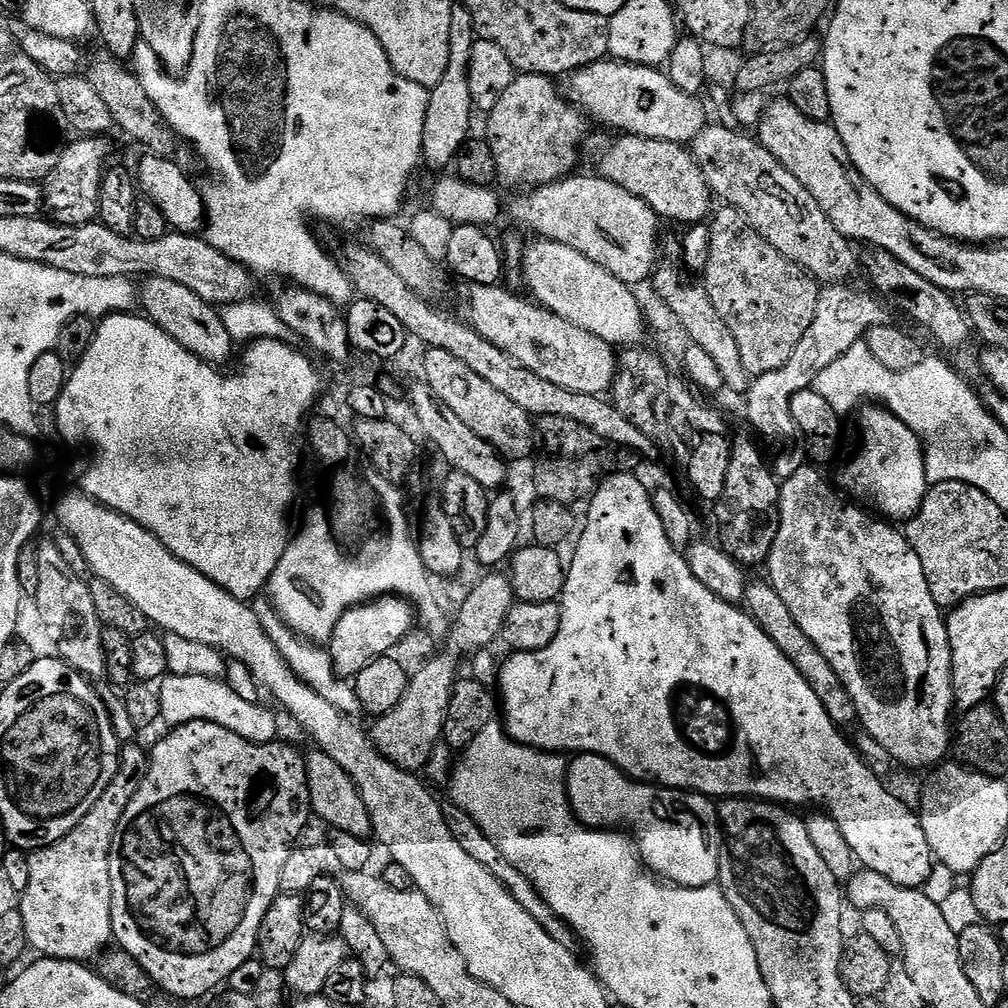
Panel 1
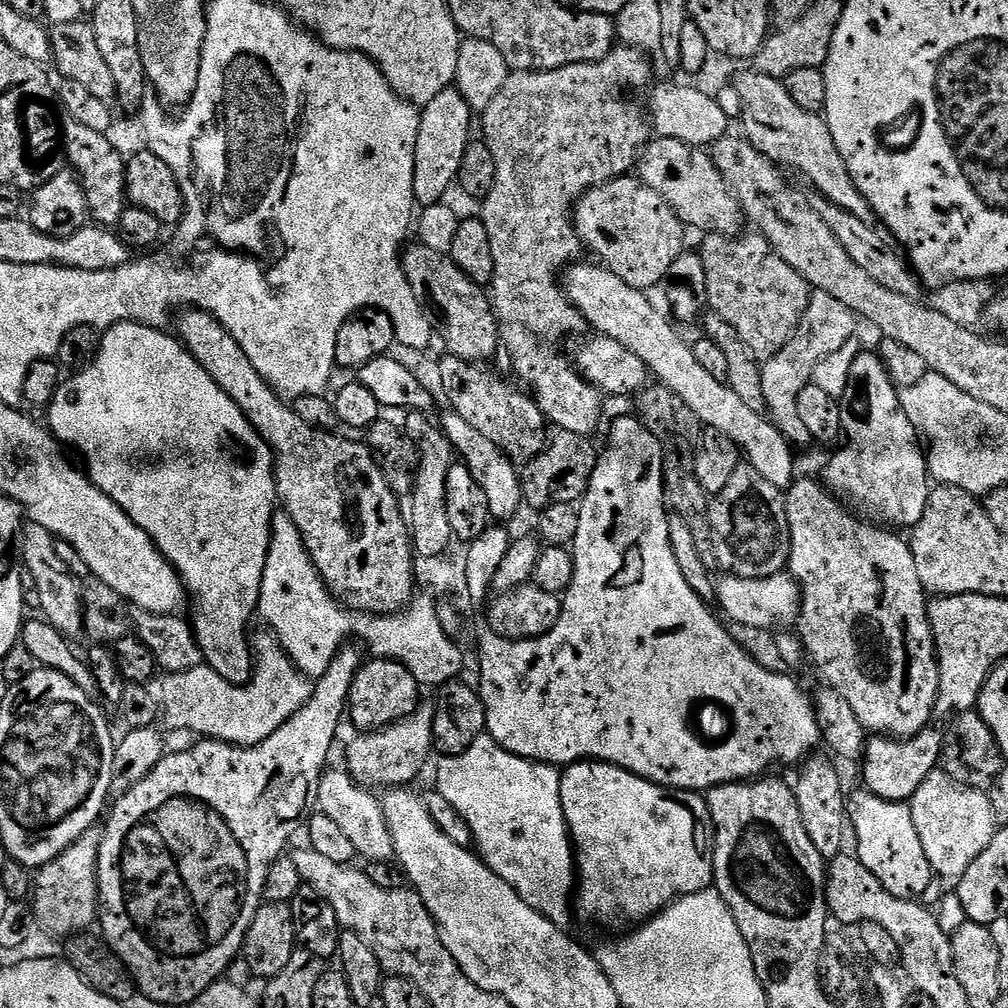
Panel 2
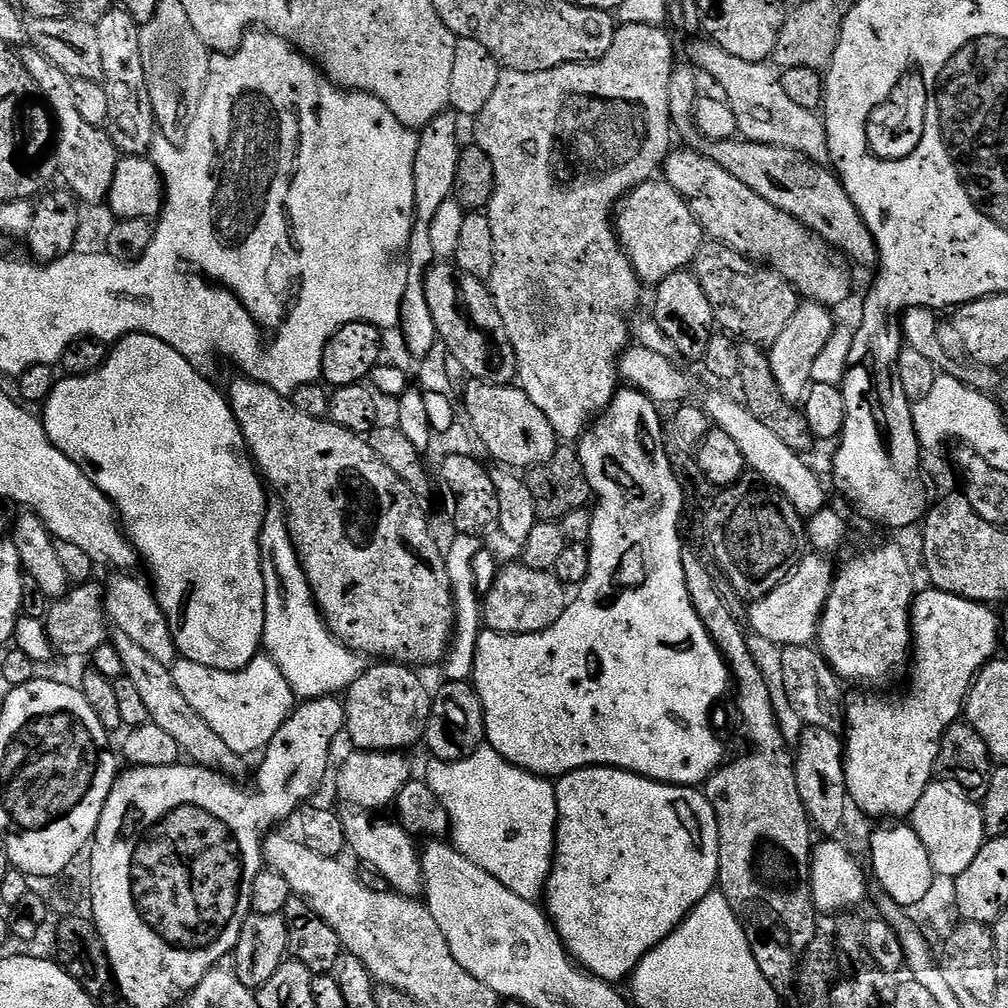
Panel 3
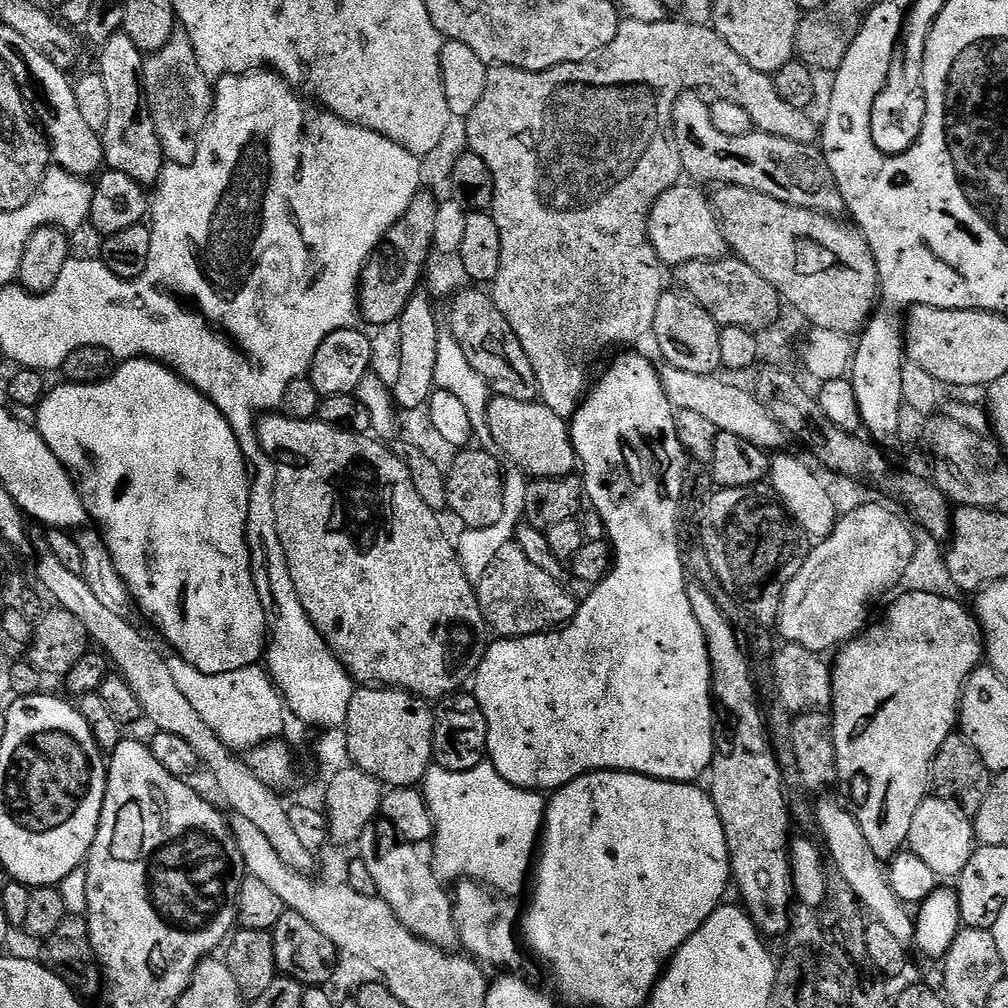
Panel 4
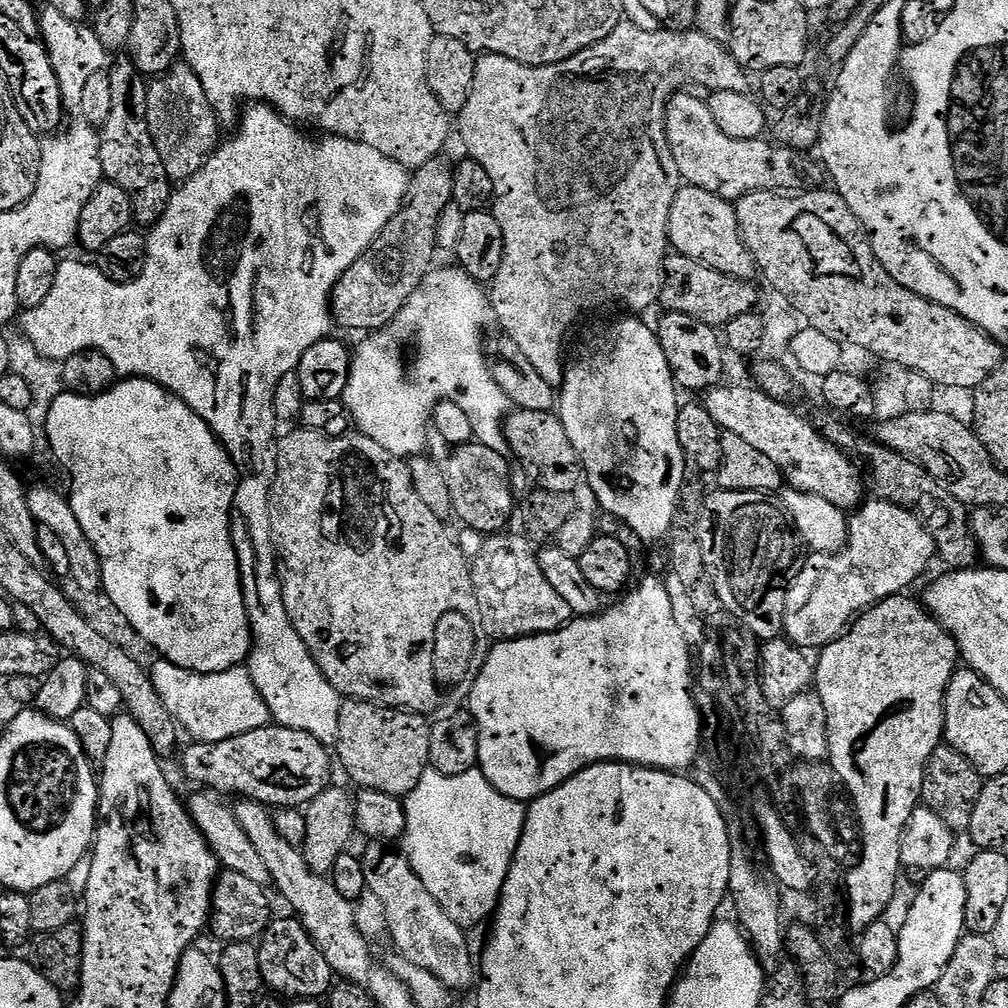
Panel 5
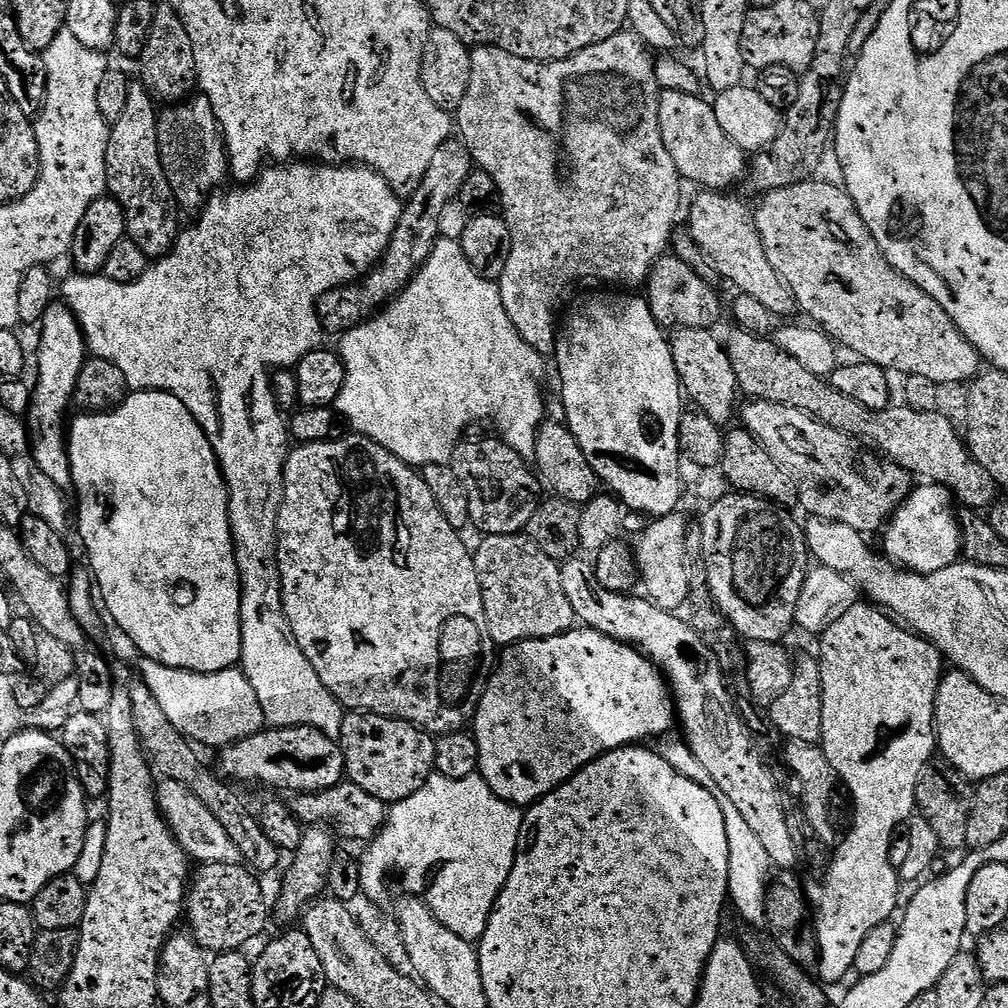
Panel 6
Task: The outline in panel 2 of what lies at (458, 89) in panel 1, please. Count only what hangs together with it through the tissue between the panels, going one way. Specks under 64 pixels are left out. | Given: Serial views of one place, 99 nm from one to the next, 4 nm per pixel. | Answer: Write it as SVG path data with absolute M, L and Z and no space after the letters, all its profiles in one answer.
M455 87L447 88L433 102L423 105L414 152L414 196L419 207L441 203L457 181L462 156L470 142L472 108Z

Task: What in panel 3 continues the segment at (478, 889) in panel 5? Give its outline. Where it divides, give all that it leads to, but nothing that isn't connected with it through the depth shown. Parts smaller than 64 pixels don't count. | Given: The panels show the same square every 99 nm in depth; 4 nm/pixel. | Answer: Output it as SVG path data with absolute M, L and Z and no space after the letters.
M487 746L477 748L476 752L462 761L448 764L445 761L432 758L428 762L429 772L428 776L426 775L426 783L432 787L434 794L438 794L438 802L442 802L442 806L446 806L446 814L450 821L450 840L454 847L470 862L474 862L474 866L478 866L482 870L486 870L486 874L498 878L498 882L502 882L502 886L506 886L506 890L514 890L514 894L518 894L518 898L526 898L533 902L539 901L545 895L548 887L548 876L552 873L552 862L556 855L556 822L558 817L556 814L555 783L551 779L535 776L533 772L527 772L506 762L493 748Z

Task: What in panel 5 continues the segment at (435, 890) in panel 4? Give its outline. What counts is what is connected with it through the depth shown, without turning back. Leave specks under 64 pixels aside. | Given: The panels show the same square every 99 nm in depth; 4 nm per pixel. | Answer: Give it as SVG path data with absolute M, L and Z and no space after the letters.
M372 842L362 853L367 891L384 903L384 920L388 923L388 932L400 950L400 956L422 970L430 970L453 993L460 994L463 988L477 983L478 964L472 961L472 952L468 949L465 929L459 928L446 914L444 907L426 890L422 878L414 870L408 857L399 851L387 852L385 845Z

